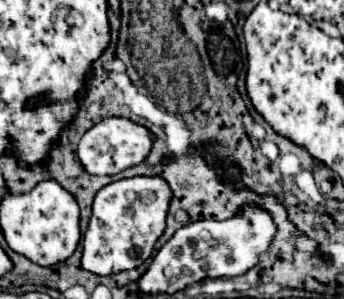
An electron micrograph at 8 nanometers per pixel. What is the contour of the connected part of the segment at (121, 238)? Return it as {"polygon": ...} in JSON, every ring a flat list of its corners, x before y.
{"polygon":[[136,176,104,186,94,198,90,224,84,234,82,268,98,276,110,276,140,266,144,258,150,258,150,250,162,236,170,198,172,192,160,176]]}

